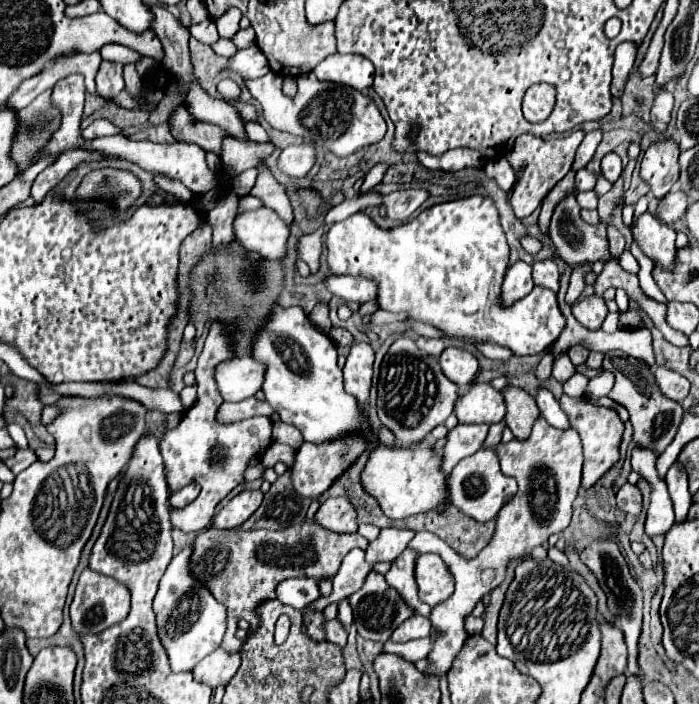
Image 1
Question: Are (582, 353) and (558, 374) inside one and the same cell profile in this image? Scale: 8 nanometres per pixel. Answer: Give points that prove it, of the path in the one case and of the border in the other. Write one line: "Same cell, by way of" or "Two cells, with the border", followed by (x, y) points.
Two cells, with the border (567, 351), (567, 354), (572, 364), (576, 367)

